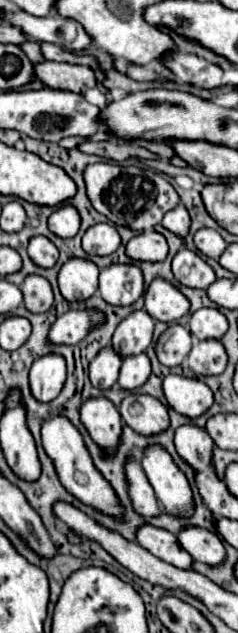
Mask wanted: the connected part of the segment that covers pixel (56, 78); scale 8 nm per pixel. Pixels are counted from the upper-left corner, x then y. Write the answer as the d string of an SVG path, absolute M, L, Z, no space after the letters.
M42 61L34 65L34 75L50 89L64 89L72 93L84 93L96 85L94 71L86 65Z

